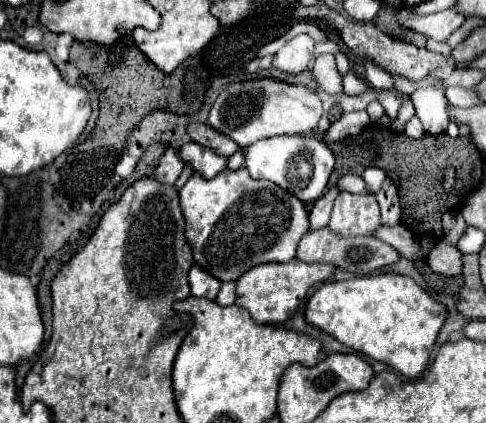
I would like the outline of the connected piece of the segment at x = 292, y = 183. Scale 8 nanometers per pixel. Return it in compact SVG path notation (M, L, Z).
M299 134L271 136L271 138L257 140L251 146L243 148L243 154L245 154L245 168L251 178L269 180L281 186L283 190L291 192L293 196L297 196L301 202L315 202L317 198L323 196L327 188L327 180L335 166L335 154L325 142L315 138L305 138Z

